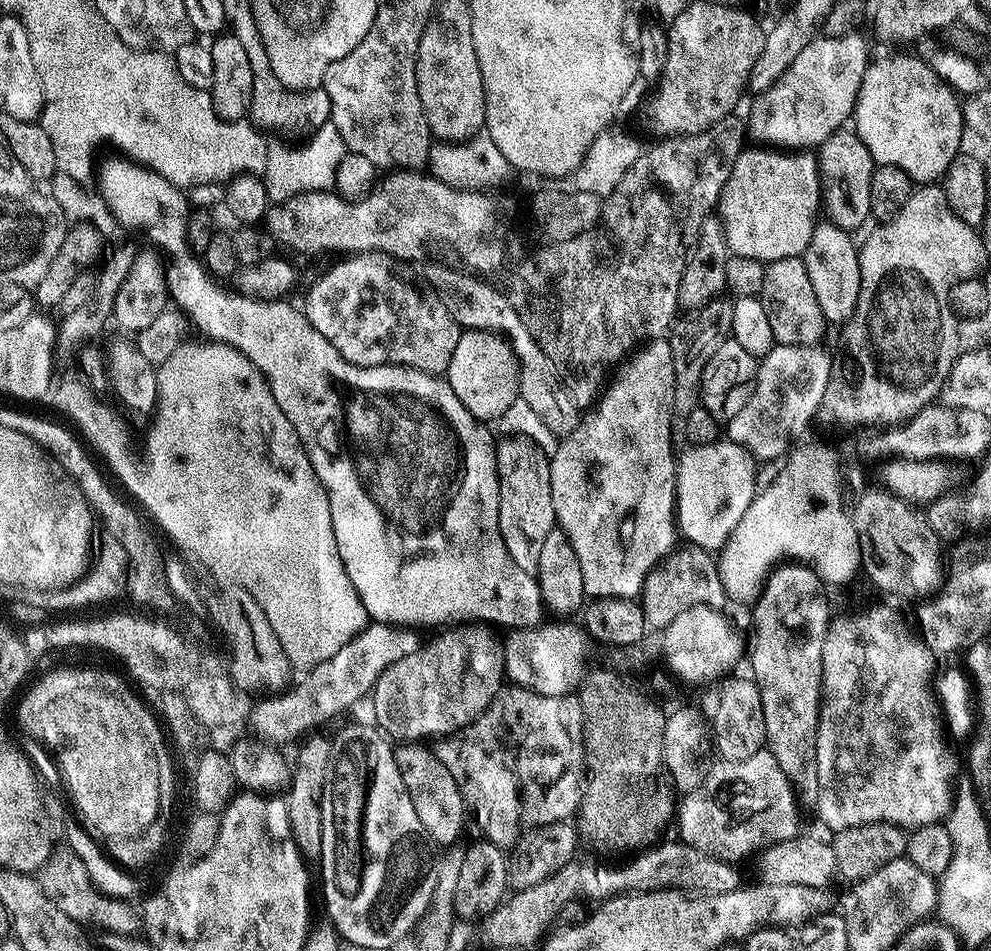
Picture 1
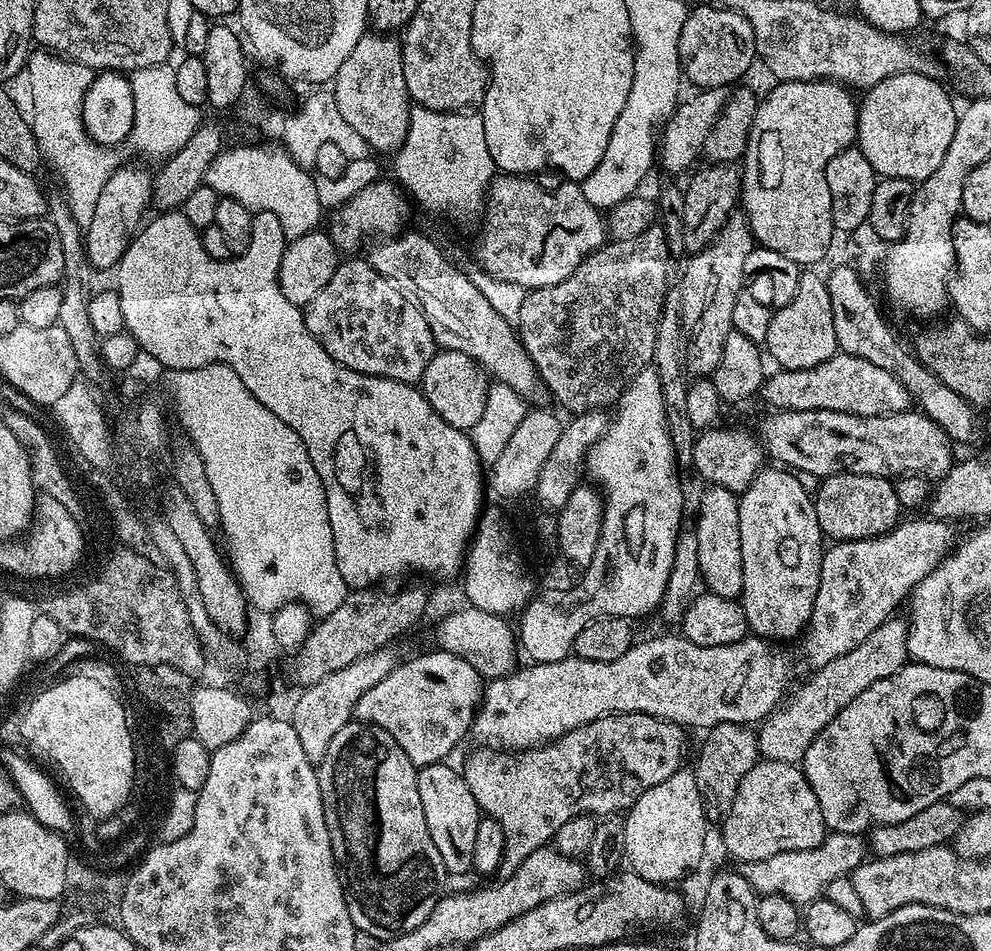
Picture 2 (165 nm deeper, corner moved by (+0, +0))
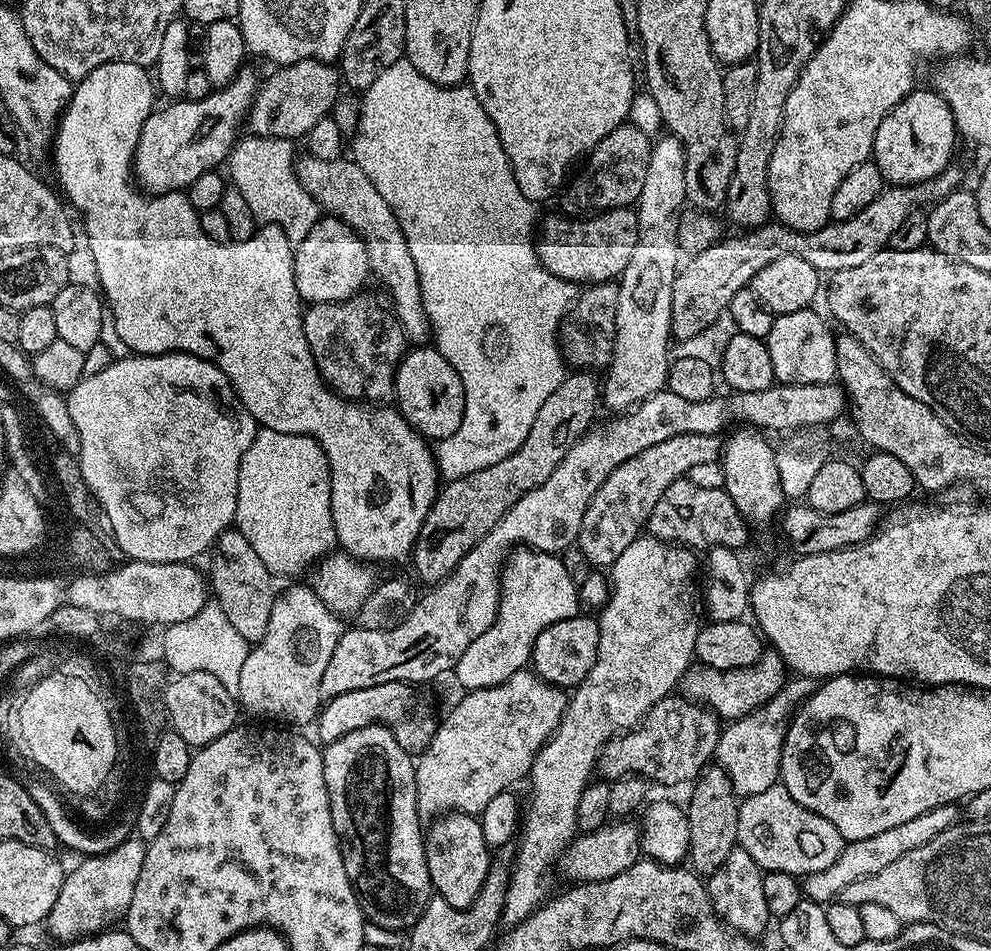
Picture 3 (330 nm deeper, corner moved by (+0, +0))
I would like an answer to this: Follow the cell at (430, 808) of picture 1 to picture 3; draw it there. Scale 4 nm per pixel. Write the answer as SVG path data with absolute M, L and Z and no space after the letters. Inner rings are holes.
M446 812L437 815L431 824L432 829L429 827L426 832L424 857L428 863L435 895L441 896L444 902L452 908L468 908L474 902L478 890L482 890L482 882L494 859L488 843L482 838L482 826L479 819L476 816L467 816L465 812Z

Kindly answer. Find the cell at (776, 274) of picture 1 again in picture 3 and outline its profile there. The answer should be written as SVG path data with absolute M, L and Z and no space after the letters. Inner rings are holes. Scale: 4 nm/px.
M812 308L794 310L794 314L776 316L766 337L770 363L782 384L831 384L836 374L836 336Z

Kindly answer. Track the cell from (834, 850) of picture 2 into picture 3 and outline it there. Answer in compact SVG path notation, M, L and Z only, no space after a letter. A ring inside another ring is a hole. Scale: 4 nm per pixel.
M945 802L937 808L927 808L925 812L918 814L918 818L910 818L910 822L902 822L890 830L873 834L870 838L847 841L842 854L838 854L838 858L834 858L834 863L826 866L826 870L818 870L814 874L803 877L803 895L815 904L827 905L835 901L842 894L842 890L846 890L846 886L862 878L870 878L870 874L878 874L886 866L891 866L897 858L902 858L902 854L910 854L910 850L918 850L918 846L926 846L930 838L938 838L938 834L953 828L961 819L956 807L955 803Z

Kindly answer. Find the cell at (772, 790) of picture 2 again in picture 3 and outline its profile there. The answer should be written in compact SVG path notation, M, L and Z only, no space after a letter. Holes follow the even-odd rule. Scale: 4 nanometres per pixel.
M783 783L762 790L762 794L743 797L739 806L737 845L746 850L764 872L785 872L803 878L818 870L826 870L826 866L842 854L846 841L842 834L838 834L838 826L826 822L822 814L814 814L814 810L794 802Z

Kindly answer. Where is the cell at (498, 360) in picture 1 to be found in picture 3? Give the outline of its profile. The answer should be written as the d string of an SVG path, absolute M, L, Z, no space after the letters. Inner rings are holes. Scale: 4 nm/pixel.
M435 346L413 347L405 351L400 359L396 371L394 404L421 436L432 442L445 440L450 438L450 434L454 434L454 430L458 430L458 426L462 426L464 417L462 378L458 378L454 366L450 366L450 362L442 358L442 354Z

